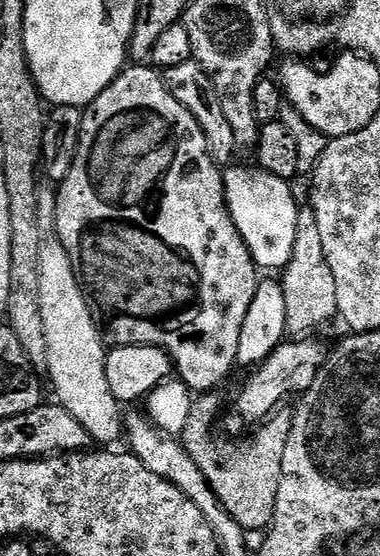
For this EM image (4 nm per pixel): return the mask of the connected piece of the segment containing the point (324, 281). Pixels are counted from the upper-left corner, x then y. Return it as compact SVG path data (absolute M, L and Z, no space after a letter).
M304 205L297 213L297 229L290 261L283 267L282 282L286 295L287 334L292 337L308 337L311 331L324 327L337 318L338 297L334 289L334 273L326 265L326 253L322 249L322 237L318 233L318 221L314 221L311 206Z

